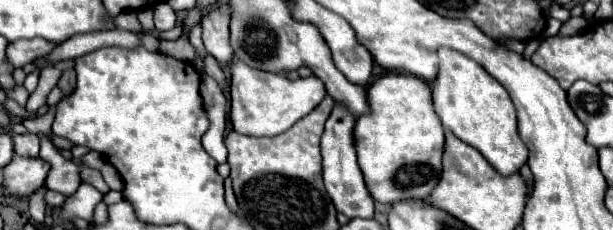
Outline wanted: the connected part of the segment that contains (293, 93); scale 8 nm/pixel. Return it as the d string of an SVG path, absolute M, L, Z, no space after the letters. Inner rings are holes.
M239 60L229 64L231 70L231 110L233 130L245 136L277 136L289 130L299 118L307 116L323 98L325 86L317 76L289 80L271 72L257 72Z

